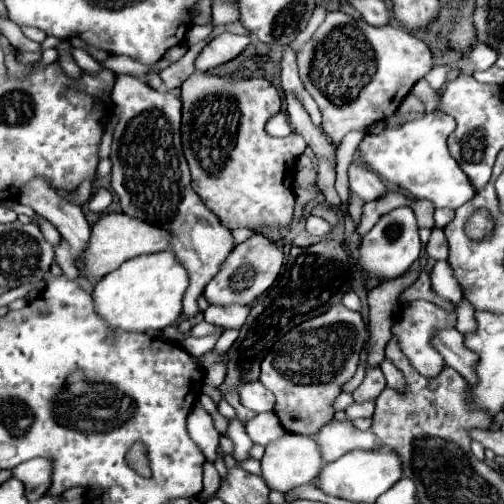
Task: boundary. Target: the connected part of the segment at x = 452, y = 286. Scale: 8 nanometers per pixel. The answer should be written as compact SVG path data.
M436 262L432 266L432 270L430 270L430 282L432 282L432 290L440 298L444 298L444 300L452 302L454 306L458 306L458 302L462 300L462 290L456 284L456 278L452 276L452 270L450 270L448 262Z

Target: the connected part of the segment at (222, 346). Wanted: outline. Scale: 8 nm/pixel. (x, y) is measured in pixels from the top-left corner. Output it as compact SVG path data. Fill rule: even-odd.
M236 328L226 330L226 332L220 336L220 340L216 342L216 350L218 350L218 352L226 352L236 338L238 338L238 330L236 330Z

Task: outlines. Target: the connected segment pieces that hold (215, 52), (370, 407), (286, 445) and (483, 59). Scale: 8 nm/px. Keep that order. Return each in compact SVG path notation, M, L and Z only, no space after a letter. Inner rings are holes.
M220 34L214 40L210 40L200 56L196 58L196 70L212 70L220 64L226 64L240 56L240 52L250 44L250 36L238 36L238 34Z
M366 402L366 404L350 404L346 408L346 416L350 420L354 418L370 418L374 412L374 402Z
M284 432L284 436L280 436L278 440L274 440L266 446L266 454L262 458L262 478L266 480L266 484L270 488L288 492L296 486L312 482L320 474L322 466L324 466L324 460L322 460L322 454L318 452L318 444L312 436Z
M478 42L472 50L470 50L470 64L462 70L462 74L472 74L474 70L486 70L486 68L490 68L494 62L496 62L496 56L498 56L498 52L494 52L494 48L490 48L488 44L482 44L482 42Z

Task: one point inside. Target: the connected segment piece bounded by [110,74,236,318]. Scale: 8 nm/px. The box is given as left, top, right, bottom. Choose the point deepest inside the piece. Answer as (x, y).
(146, 150)

